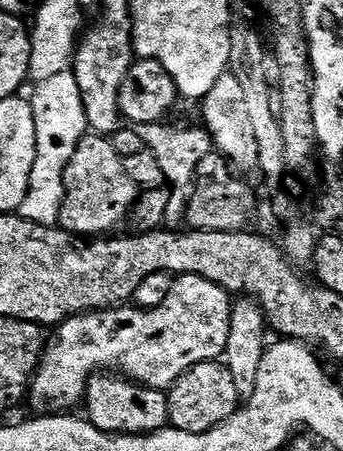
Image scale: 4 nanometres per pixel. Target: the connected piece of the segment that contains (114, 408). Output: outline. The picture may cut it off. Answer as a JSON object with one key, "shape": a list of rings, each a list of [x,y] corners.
{"shape":[[[97,373],[88,380],[86,418],[107,435],[150,435],[169,426],[168,397],[164,391],[141,387],[135,381],[112,373]]]}

